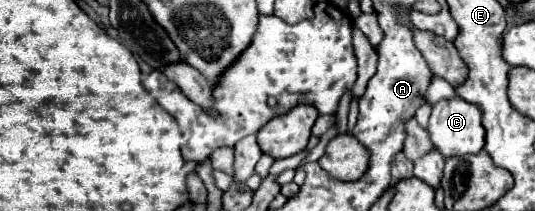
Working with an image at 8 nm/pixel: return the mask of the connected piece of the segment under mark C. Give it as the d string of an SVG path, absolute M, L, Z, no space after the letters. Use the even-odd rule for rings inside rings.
M459 95L453 99L445 99L433 105L431 119L429 119L429 135L433 145L439 149L443 157L453 157L453 155L469 155L469 153L479 153L485 145L485 129L481 123L481 109L471 105L469 101L463 101Z

